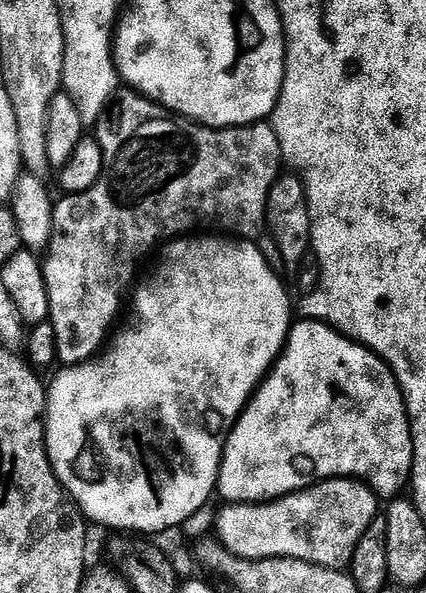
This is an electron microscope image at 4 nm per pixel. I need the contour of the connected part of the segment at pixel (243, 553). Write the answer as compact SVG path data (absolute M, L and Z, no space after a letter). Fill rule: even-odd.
M322 479L309 487L265 503L230 503L218 517L216 537L234 556L250 561L267 557L291 557L320 567L339 569L349 566L354 548L364 531L379 516L379 498L369 485L357 479Z

